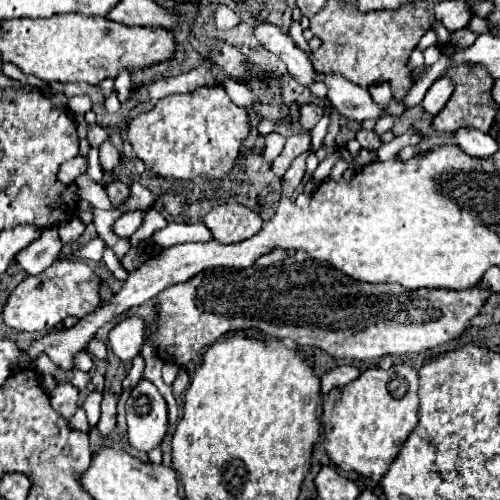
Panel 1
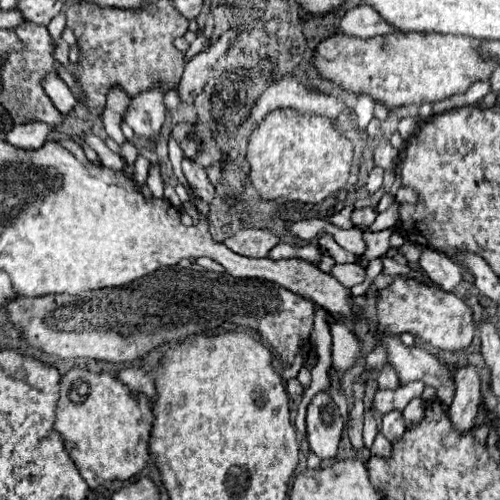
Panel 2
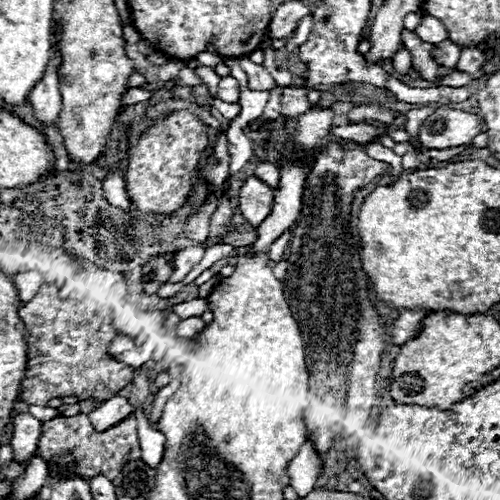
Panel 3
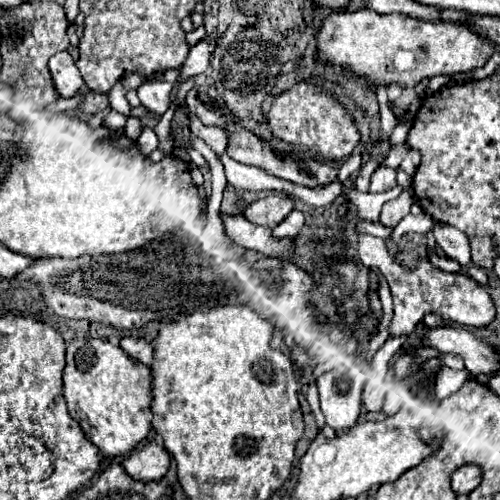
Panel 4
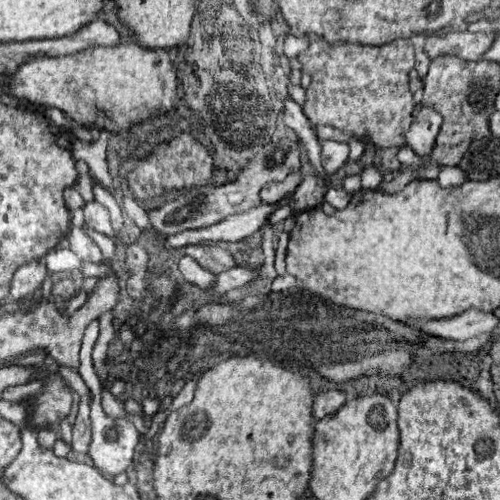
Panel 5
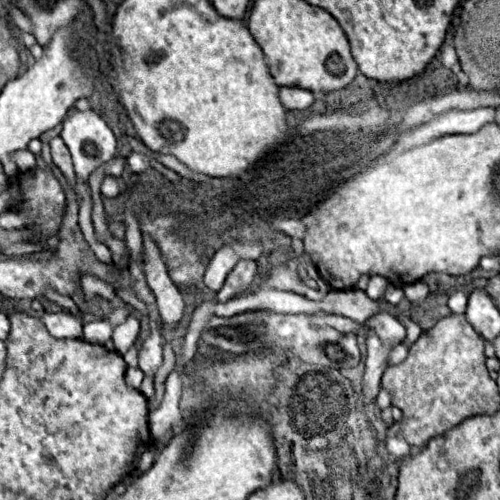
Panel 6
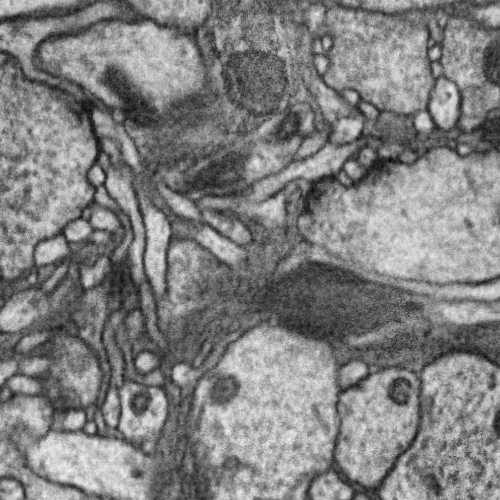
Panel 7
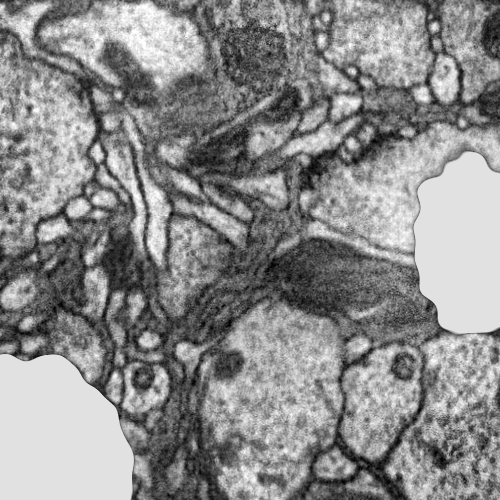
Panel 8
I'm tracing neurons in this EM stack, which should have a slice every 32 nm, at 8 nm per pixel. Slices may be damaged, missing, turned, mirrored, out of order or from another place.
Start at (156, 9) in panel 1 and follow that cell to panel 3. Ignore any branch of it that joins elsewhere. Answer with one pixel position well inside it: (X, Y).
(46, 99)

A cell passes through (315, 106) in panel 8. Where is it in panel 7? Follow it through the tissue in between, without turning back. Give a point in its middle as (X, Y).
(311, 146)

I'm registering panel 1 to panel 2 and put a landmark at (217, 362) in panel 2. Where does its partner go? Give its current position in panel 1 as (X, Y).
(261, 363)

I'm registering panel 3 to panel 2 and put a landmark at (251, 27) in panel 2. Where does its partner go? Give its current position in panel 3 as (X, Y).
(59, 227)

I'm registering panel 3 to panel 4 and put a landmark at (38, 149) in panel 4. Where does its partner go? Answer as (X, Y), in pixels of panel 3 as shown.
(191, 429)

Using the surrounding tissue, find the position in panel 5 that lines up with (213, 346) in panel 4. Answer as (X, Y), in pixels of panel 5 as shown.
(249, 401)

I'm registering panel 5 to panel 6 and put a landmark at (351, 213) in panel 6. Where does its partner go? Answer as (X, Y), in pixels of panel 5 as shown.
(339, 275)

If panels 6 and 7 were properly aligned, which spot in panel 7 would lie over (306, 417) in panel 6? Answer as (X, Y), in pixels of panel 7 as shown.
(241, 74)

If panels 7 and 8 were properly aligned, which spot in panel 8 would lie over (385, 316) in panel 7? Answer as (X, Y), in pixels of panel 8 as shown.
(387, 291)

